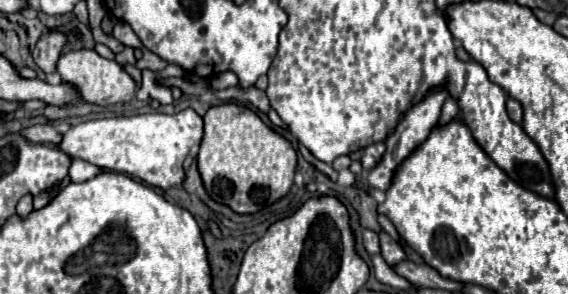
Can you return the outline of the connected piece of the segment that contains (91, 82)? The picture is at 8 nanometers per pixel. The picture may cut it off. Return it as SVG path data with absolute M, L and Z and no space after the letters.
M78 49L78 51L68 51L60 57L56 65L62 81L76 85L80 91L82 99L86 103L96 103L96 105L116 105L116 103L128 103L136 97L136 81L124 71L124 67L116 61L100 57L94 49Z

